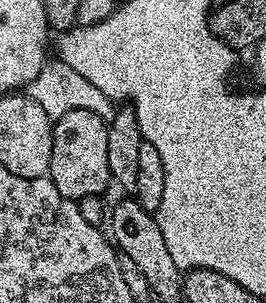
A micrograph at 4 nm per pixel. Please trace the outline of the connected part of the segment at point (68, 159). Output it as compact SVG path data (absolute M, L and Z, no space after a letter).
M91 111L67 112L53 122L53 156L49 177L61 196L80 200L93 194L102 195L112 181L108 165L108 123Z

